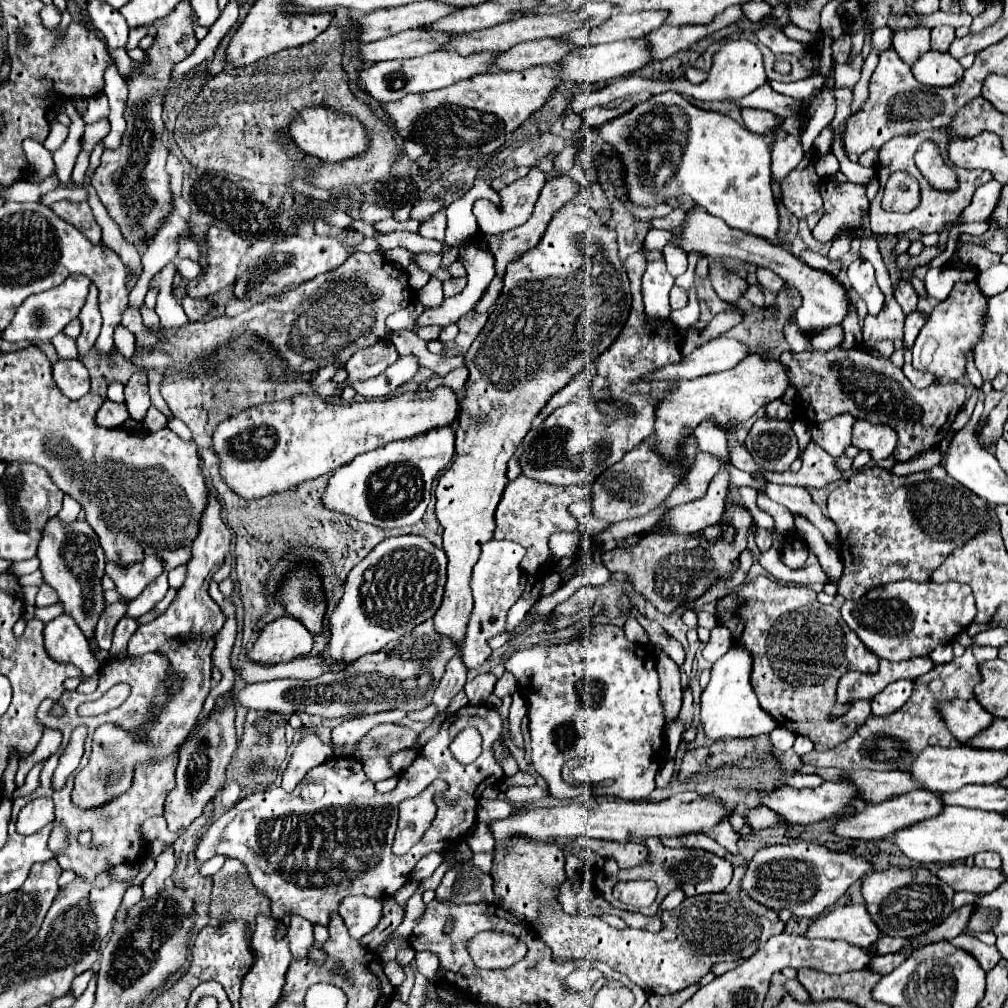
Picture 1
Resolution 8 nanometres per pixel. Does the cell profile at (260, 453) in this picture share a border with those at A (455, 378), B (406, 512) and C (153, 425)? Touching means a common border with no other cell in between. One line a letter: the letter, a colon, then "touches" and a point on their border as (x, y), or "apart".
A: touches (444, 386)
B: touches (391, 442)
C: apart

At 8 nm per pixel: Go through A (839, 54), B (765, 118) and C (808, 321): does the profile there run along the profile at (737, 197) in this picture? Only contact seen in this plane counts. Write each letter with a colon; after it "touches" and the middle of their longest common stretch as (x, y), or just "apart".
A: apart
B: touches (759, 132)
C: touches (731, 226)

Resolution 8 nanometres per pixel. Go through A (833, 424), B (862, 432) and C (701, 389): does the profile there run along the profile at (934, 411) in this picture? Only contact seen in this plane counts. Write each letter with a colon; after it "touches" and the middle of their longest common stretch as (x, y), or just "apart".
A: touches (834, 416)
B: touches (886, 424)
C: touches (788, 370)

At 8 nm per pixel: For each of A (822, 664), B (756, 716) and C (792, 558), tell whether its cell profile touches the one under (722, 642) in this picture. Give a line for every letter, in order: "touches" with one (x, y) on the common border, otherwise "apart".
A: touches (728, 630)
B: touches (721, 656)
C: apart

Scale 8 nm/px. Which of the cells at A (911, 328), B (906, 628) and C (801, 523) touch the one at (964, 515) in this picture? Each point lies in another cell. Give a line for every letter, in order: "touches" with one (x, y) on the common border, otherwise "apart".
A: apart
B: touches (887, 584)
C: touches (841, 563)

